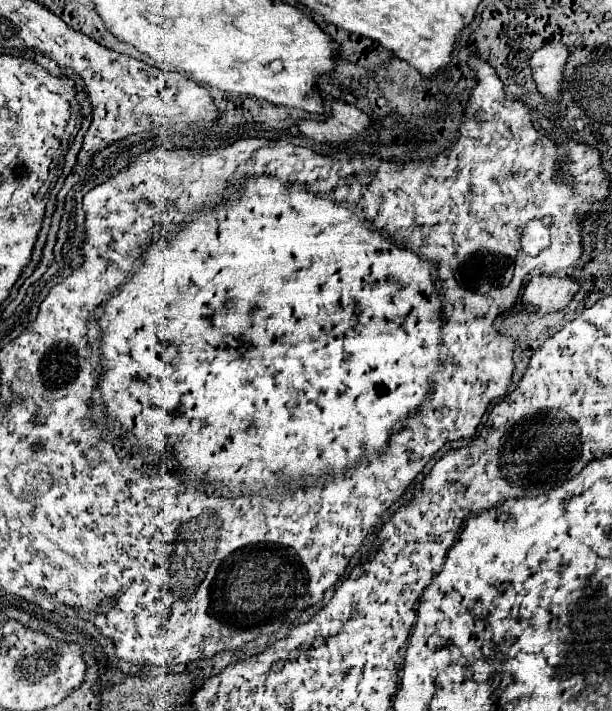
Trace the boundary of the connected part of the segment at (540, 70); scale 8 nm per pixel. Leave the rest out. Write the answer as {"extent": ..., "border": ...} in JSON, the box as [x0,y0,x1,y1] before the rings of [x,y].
{"extent":[530,44,568,100],"border":[[[548,44],[536,50],[530,58],[532,74],[538,84],[538,90],[548,98],[554,100],[562,86],[562,68],[566,64],[568,52],[564,44]]]}

